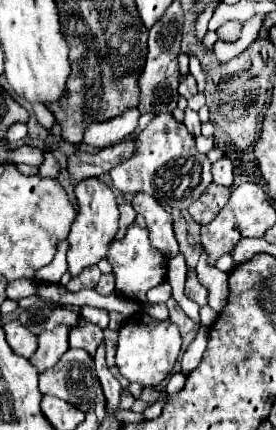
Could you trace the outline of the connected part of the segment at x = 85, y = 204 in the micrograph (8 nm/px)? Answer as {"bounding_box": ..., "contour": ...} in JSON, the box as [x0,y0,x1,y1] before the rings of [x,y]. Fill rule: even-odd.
{"bounding_box":[67,178,119,276],"contour":[[[99,178],[81,180],[75,186],[75,198],[77,198],[77,204],[79,204],[77,218],[75,218],[75,222],[71,226],[71,232],[67,236],[69,248],[71,248],[69,254],[67,254],[71,276],[77,276],[83,268],[93,266],[101,258],[105,258],[107,244],[111,242],[111,238],[115,238],[115,234],[119,230],[119,210],[117,210],[115,194],[105,182],[101,182]]]}

